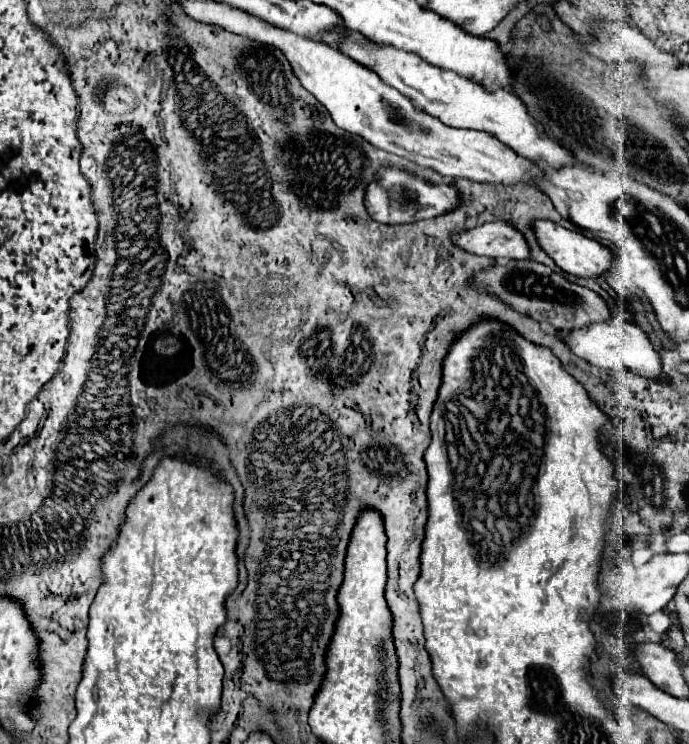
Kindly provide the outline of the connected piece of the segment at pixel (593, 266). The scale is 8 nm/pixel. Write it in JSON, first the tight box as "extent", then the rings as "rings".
{"extent":[534,221,614,279],"rings":[[[536,221],[534,229],[536,229],[536,237],[538,237],[540,247],[554,259],[554,263],[564,273],[570,273],[574,277],[586,277],[588,279],[590,277],[588,273],[600,273],[602,275],[608,269],[612,269],[612,265],[614,265],[614,253],[612,253],[612,249],[604,247],[602,243],[598,243],[594,239],[584,237],[578,231],[564,229],[562,225],[556,225],[552,221]]]}

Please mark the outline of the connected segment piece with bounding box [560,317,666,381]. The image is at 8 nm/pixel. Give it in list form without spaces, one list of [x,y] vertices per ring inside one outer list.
[[[614,317],[608,323],[594,323],[594,325],[588,325],[586,329],[572,331],[572,333],[560,333],[560,335],[564,337],[564,341],[570,345],[570,349],[578,357],[586,359],[588,363],[592,363],[596,367],[618,371],[618,367],[624,365],[632,373],[636,373],[644,379],[658,379],[658,381],[666,379],[666,375],[662,371],[660,353],[654,347],[654,343],[650,341],[650,337],[638,325],[628,323],[622,317]]]

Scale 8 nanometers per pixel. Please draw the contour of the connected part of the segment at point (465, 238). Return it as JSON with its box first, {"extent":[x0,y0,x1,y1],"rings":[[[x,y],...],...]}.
{"extent":[454,221,530,259],"rings":[[[494,221],[468,229],[456,235],[454,241],[470,253],[494,259],[530,259],[530,247],[524,235],[508,221]]]}

